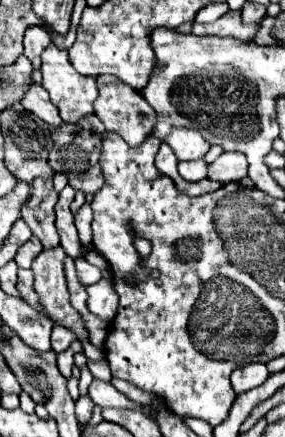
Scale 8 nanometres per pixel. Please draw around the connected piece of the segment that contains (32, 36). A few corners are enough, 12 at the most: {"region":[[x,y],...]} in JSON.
{"region":[[37,26],[25,32],[25,56],[33,68],[41,66],[39,56],[51,42]]}

